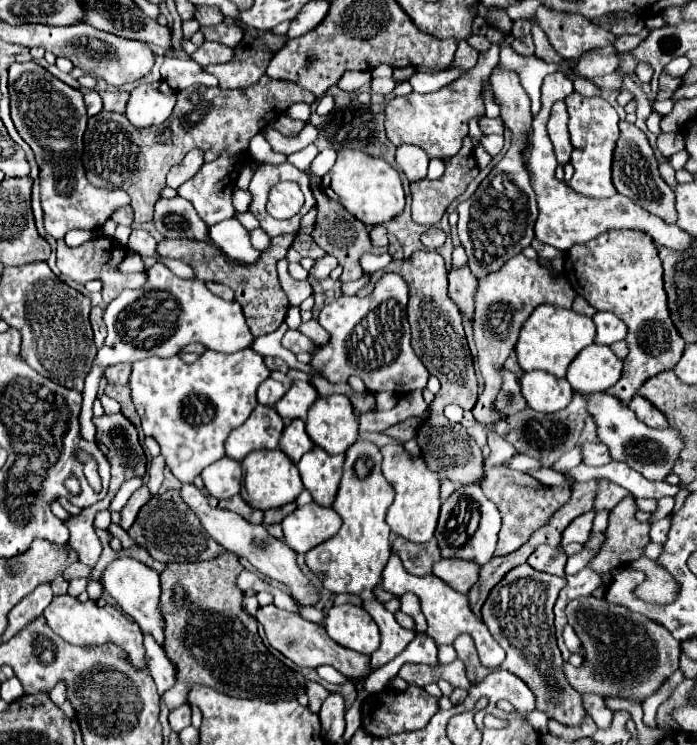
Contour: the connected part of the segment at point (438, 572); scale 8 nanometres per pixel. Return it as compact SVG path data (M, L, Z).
M441 560L433 566L433 574L437 578L441 578L445 584L449 584L451 588L455 588L457 592L469 592L469 588L477 582L477 574L479 574L479 566L473 562L465 562L465 560Z

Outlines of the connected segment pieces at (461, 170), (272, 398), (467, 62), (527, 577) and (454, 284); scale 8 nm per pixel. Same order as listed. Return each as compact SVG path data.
M465 138L463 140L463 146L459 150L459 154L451 156L445 160L445 174L439 178L439 180L427 180L427 178L421 178L419 182L411 182L409 188L411 188L411 196L413 196L413 202L411 202L411 214L413 214L413 220L417 224L437 224L441 220L441 216L445 214L447 206L465 192L465 188L469 186L469 182L479 174L479 168L477 168L477 162L475 162L475 156L473 156L473 146L471 146L471 140Z
M267 378L259 388L257 388L257 402L259 404L265 404L265 406L275 406L283 394L287 392L285 384L281 382L275 382L273 378Z
M463 40L463 42L461 42L461 48L455 52L455 62L451 62L449 68L459 68L459 70L463 70L463 72L469 72L469 70L475 68L477 56L479 56L477 50L471 48L471 46Z
M521 564L507 572L507 576L491 590L483 604L483 622L487 622L491 636L507 652L503 668L519 676L533 690L537 708L565 724L579 724L585 716L585 708L579 692L573 690L563 676L563 658L557 648L553 628L553 604L565 582L565 578Z
M469 266L449 270L449 296L459 306L459 310L473 320L473 296L475 296L475 276Z

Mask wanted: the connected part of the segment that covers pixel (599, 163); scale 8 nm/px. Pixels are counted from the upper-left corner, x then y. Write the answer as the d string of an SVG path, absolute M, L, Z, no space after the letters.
M575 92L569 94L565 102L569 110L569 134L573 142L571 164L575 168L575 174L567 186L591 198L609 198L617 192L611 182L611 164L613 164L615 142L619 138L619 126L617 126L619 116L615 108L603 98L583 98L581 94Z

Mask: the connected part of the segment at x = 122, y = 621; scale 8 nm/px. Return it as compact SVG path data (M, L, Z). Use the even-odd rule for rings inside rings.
M57 596L53 598L53 602L45 608L43 612L43 618L47 622L47 626L59 634L63 640L67 640L69 644L77 644L77 646L83 646L83 648L89 648L89 646L101 646L105 642L115 642L119 644L125 652L127 652L127 658L131 660L131 664L135 668L145 668L145 646L143 646L143 634L139 630L139 626L129 620L119 608L113 608L113 606L103 606L99 608L93 600L87 600L87 602L79 602L77 598L73 596Z

